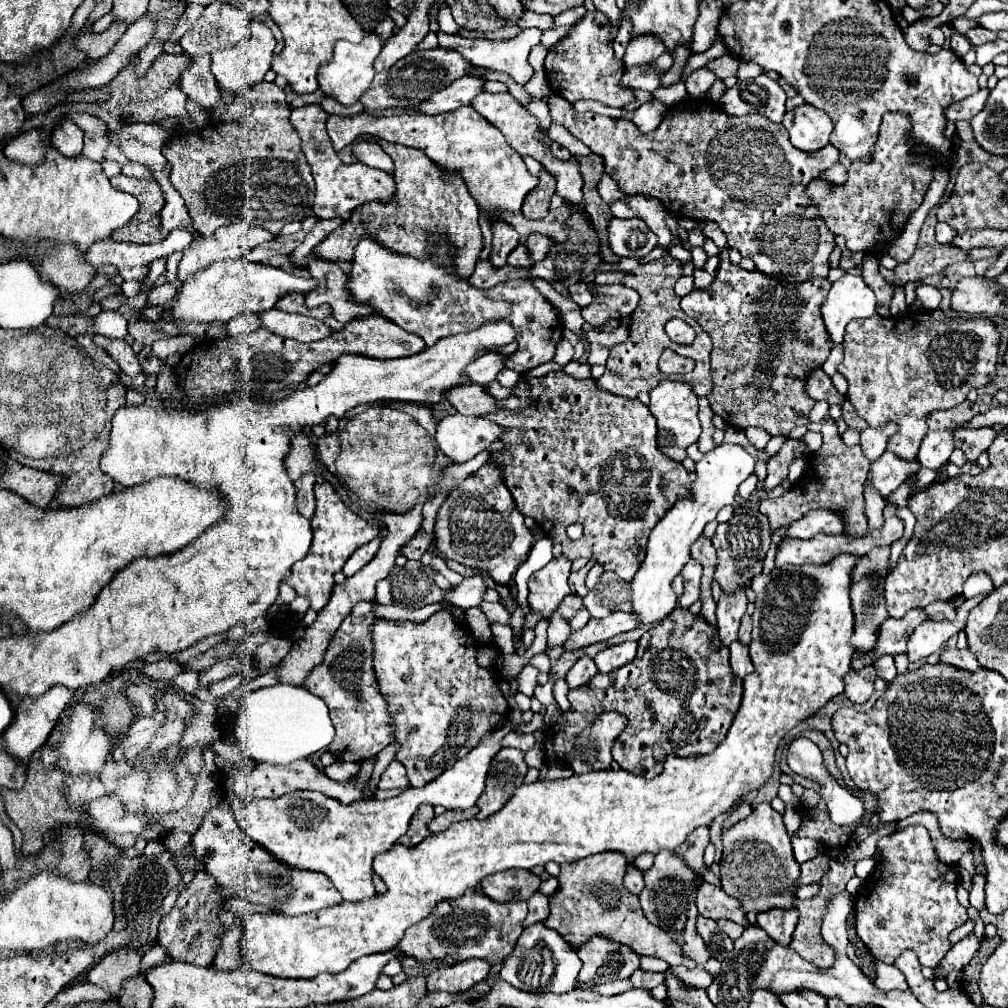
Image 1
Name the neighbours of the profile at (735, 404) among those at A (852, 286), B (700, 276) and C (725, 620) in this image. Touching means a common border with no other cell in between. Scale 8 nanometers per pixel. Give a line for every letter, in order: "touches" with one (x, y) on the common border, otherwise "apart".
A: touches (823, 320)
B: touches (706, 289)
C: apart

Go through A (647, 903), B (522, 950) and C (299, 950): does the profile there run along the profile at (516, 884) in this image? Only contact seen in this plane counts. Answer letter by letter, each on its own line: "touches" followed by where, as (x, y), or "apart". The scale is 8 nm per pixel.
A: apart
B: apart
C: touches (503, 871)

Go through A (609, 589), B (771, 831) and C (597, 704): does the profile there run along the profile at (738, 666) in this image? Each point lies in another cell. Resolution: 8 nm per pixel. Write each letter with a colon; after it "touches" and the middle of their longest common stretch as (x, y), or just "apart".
A: apart
B: apart
C: touches (731, 666)

